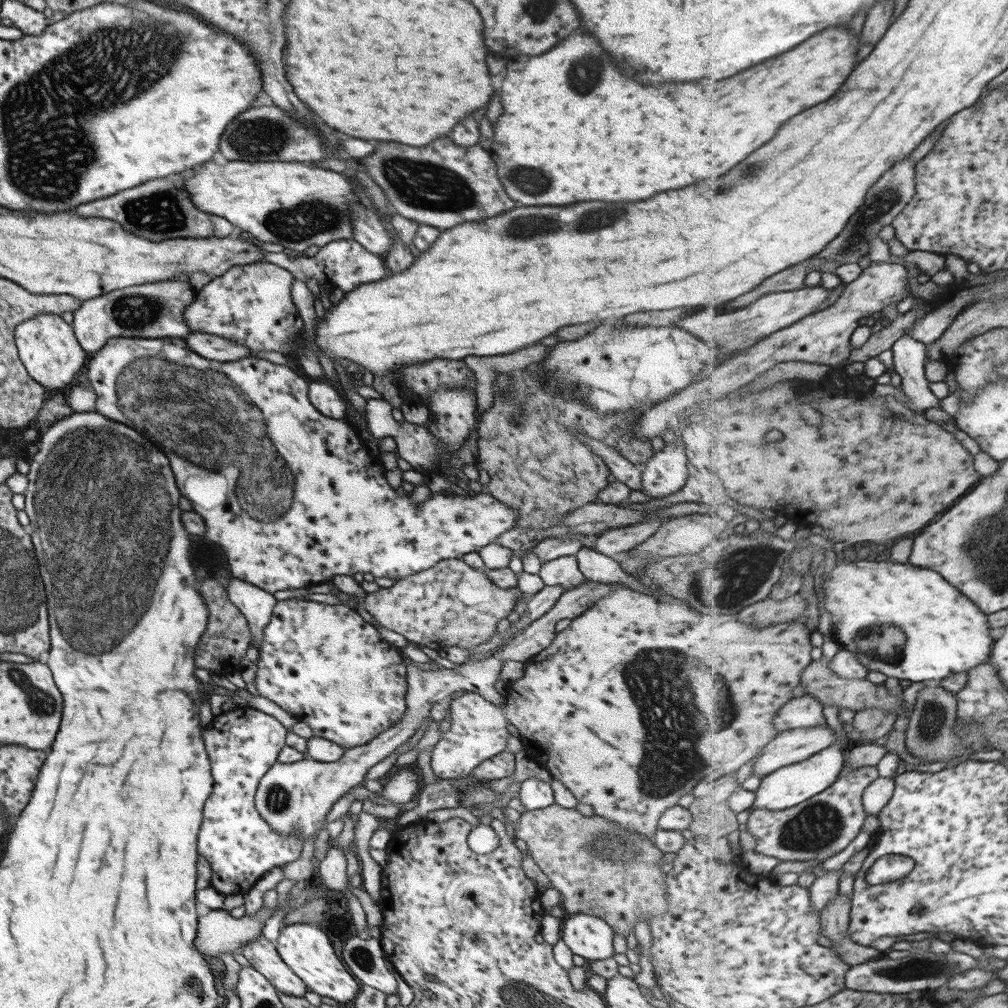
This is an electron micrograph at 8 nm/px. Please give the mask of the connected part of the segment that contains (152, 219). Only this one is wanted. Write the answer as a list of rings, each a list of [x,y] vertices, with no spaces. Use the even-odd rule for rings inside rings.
[[[182,172],[160,178],[160,180],[150,180],[144,182],[136,188],[118,192],[114,196],[108,196],[104,200],[96,200],[90,204],[80,204],[74,214],[78,216],[96,216],[96,218],[110,218],[118,220],[118,224],[124,230],[130,230],[136,236],[148,238],[148,240],[166,240],[166,238],[226,238],[236,232],[236,227],[225,218],[210,214],[197,209],[192,202],[189,192],[185,189],[186,179],[192,172]]]

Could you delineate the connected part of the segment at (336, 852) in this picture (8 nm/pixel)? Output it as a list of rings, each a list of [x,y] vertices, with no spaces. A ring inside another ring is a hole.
[[[337,846],[328,848],[327,855],[319,865],[314,879],[330,890],[344,892],[348,884],[348,862],[342,851]]]

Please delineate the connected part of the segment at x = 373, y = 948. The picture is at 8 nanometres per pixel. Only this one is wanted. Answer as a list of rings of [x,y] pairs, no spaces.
[[[350,937],[344,943],[342,960],[351,968],[352,976],[356,976],[362,984],[387,995],[398,994],[398,982],[395,974],[386,967],[381,939]]]

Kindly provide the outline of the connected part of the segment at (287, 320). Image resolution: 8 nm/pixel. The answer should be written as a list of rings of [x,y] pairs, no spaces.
[[[257,262],[256,264],[241,264],[233,266],[222,276],[218,276],[208,282],[199,292],[194,295],[194,302],[189,304],[184,311],[184,320],[191,328],[192,332],[202,332],[213,334],[240,344],[245,344],[253,351],[256,350],[274,350],[274,352],[289,352],[291,342],[300,336],[300,330],[303,330],[302,319],[298,314],[292,301],[292,282],[295,277],[293,274],[269,262]]]

